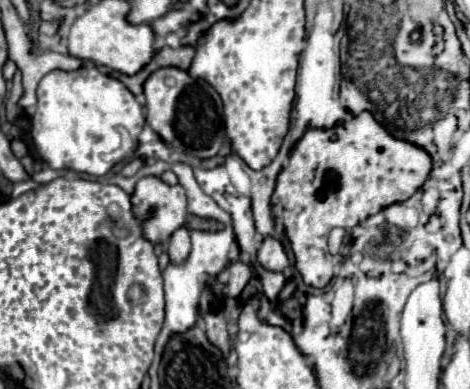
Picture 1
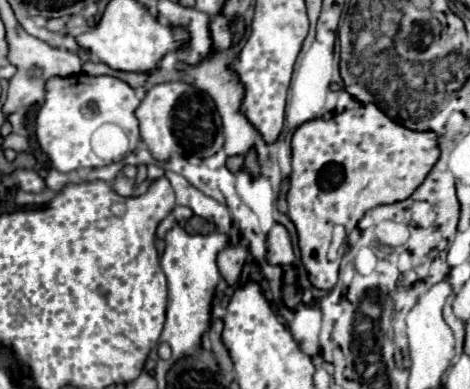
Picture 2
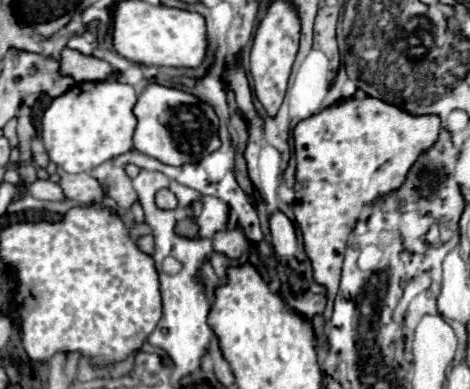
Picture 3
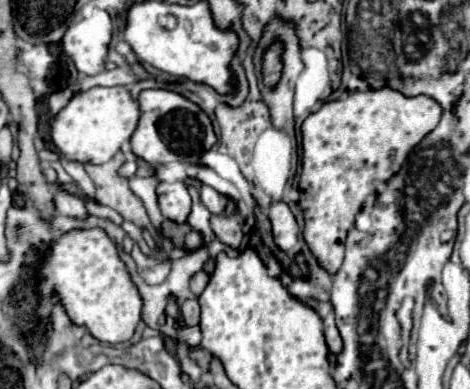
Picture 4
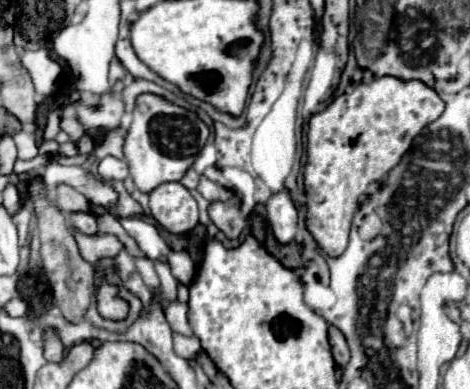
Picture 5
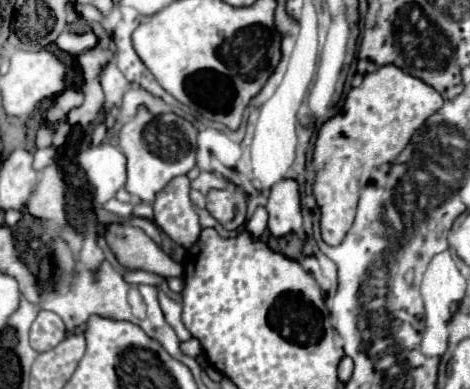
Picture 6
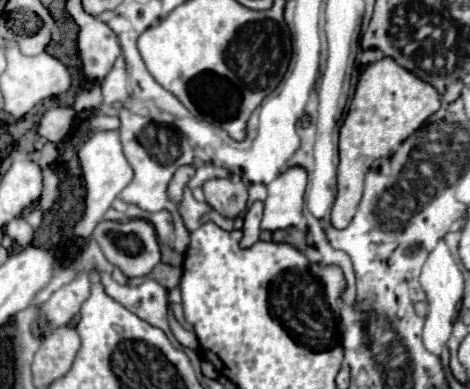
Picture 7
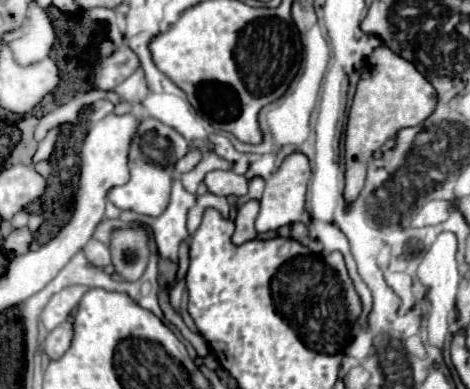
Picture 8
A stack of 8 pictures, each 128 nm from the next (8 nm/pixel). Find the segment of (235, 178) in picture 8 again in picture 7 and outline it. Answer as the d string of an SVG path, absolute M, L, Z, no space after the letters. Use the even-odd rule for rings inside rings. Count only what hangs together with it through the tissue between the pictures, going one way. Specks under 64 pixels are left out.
M212 178L204 184L204 196L206 202L222 216L236 218L246 210L248 190L242 182L232 182L230 178Z

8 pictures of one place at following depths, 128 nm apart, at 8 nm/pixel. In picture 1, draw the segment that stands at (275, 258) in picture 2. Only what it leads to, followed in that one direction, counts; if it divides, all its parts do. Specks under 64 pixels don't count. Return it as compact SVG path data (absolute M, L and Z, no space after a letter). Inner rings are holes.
M266 236L260 250L258 250L258 262L266 268L266 270L274 270L274 272L282 272L290 260L286 256L286 250L282 246L280 240Z

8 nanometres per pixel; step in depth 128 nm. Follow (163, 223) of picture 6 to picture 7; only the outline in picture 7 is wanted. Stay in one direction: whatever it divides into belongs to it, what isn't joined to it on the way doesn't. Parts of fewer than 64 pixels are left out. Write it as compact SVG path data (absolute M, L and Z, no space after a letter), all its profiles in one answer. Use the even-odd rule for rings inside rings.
M188 164L188 166L180 166L180 168L176 170L176 174L174 174L172 182L170 182L170 188L168 188L168 192L170 192L170 196L172 196L174 202L180 202L182 190L184 190L186 182L194 176L194 172L196 172L196 168L194 168L192 164Z

